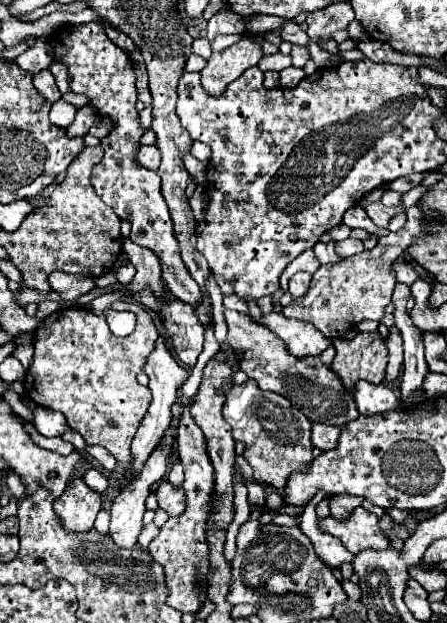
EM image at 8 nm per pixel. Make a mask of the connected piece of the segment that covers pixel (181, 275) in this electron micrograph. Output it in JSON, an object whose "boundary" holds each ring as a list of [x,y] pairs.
{"boundary":[[[101,23],[61,27],[49,37],[49,41],[55,47],[55,59],[69,69],[73,93],[87,95],[89,103],[99,111],[99,115],[113,121],[113,131],[105,139],[101,139],[105,157],[93,169],[91,183],[95,193],[103,199],[103,203],[113,207],[119,217],[131,223],[129,239],[141,247],[151,249],[159,257],[163,281],[173,297],[189,303],[191,307],[197,307],[197,303],[201,303],[201,287],[197,287],[181,261],[177,239],[173,237],[173,223],[167,211],[167,203],[161,195],[161,177],[155,171],[149,171],[137,163],[137,151],[141,147],[139,139],[143,131],[139,127],[139,113],[135,109],[137,89],[131,57],[107,37]]]}

